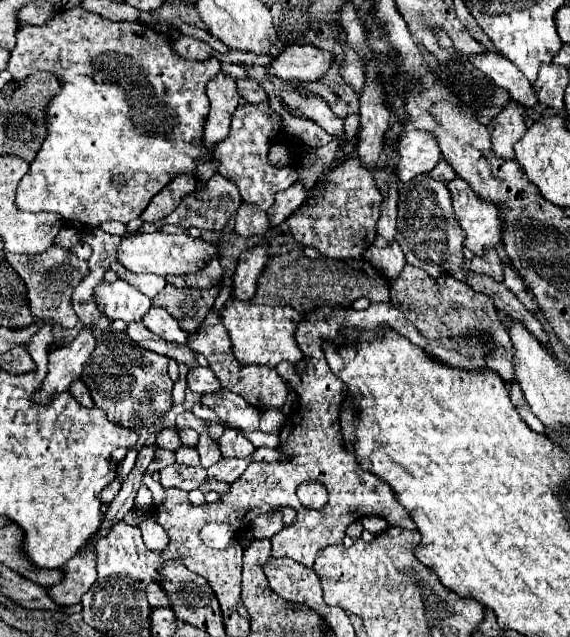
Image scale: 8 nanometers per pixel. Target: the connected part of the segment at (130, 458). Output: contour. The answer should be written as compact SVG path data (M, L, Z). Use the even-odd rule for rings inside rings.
M130 448L133 451L128 451L126 456L124 457L124 459L122 460L122 462L119 465L118 468L118 477L121 480L124 480L128 474L130 473L130 471L132 470L132 468L134 467L135 461L137 459L137 452L138 450L136 448Z

